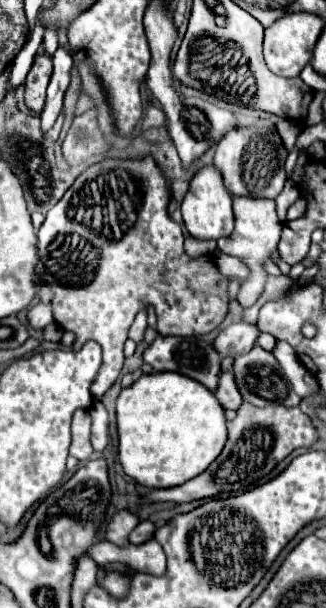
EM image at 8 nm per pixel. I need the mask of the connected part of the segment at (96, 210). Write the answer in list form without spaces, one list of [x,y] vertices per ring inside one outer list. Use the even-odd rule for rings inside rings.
[[[150,156],[144,158],[128,158],[128,160],[120,160],[120,158],[106,158],[102,162],[92,164],[90,168],[86,168],[76,180],[74,184],[66,190],[66,194],[62,196],[62,200],[48,212],[44,224],[38,230],[38,252],[40,252],[40,262],[38,262],[38,276],[44,284],[48,284],[54,292],[52,298],[52,310],[54,310],[54,318],[56,322],[64,328],[64,330],[72,330],[76,334],[76,342],[74,342],[74,350],[80,350],[88,340],[94,340],[102,346],[102,356],[104,362],[98,370],[98,376],[94,378],[92,386],[90,386],[90,394],[94,400],[98,400],[112,384],[114,380],[120,376],[122,364],[124,364],[124,342],[128,338],[128,328],[134,322],[134,316],[146,306],[152,304],[156,308],[156,316],[158,316],[158,324],[156,324],[156,332],[158,334],[166,334],[166,336],[200,336],[200,334],[208,334],[216,328],[220,328],[220,324],[224,322],[226,314],[228,314],[228,280],[226,276],[218,270],[214,256],[198,256],[198,258],[190,258],[184,252],[182,246],[182,226],[178,222],[174,222],[168,216],[168,194],[164,194],[164,190],[160,188],[156,192],[156,184],[158,180],[162,180],[162,172],[160,168],[154,164],[154,160]]]

